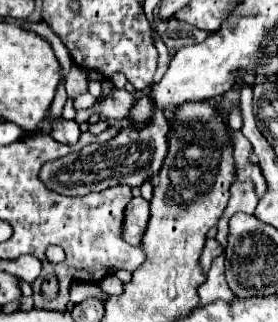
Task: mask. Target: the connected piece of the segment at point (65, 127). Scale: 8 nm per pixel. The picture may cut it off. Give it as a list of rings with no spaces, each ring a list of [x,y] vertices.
[[[57,118],[57,120],[53,122],[51,136],[53,136],[57,142],[61,142],[61,144],[69,144],[69,146],[77,144],[79,134],[81,134],[81,132],[79,132],[79,126],[77,126],[75,120],[63,120],[63,118]]]

